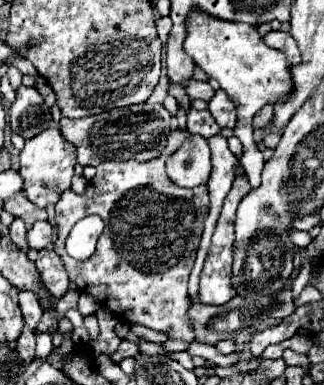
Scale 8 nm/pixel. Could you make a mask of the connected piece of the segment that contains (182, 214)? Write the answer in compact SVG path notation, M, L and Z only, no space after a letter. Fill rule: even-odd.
M187 130L171 132L163 154L149 162L103 162L83 196L67 190L55 206L59 238L53 250L63 258L69 280L77 290L95 296L121 322L165 332L171 340L193 342L195 332L187 314L191 308L187 280L209 212L209 194L207 186L179 188L165 174L165 160L185 138L189 138ZM89 214L101 216L105 230L97 242L97 252L87 260L75 260L65 252L65 238Z

